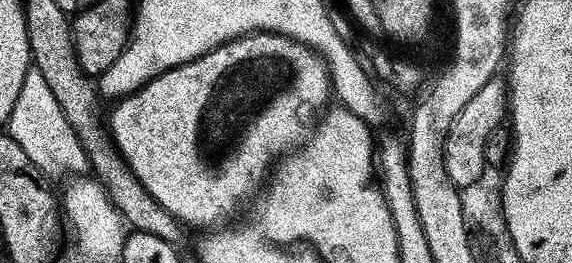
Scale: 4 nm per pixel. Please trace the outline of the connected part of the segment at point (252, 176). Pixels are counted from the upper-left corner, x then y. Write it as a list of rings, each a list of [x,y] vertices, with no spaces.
[[[253,31],[251,35],[243,35],[228,43],[218,45],[210,53],[206,53],[186,65],[178,65],[174,69],[154,77],[142,89],[124,96],[113,106],[116,108],[113,109],[112,116],[109,119],[107,117],[106,127],[120,156],[126,161],[126,165],[134,173],[134,177],[138,177],[138,181],[146,189],[146,193],[150,197],[154,197],[154,201],[158,201],[158,205],[162,205],[162,209],[166,209],[166,213],[170,213],[173,219],[179,221],[185,228],[212,229],[231,220],[228,218],[235,213],[236,206],[247,195],[254,194],[253,196],[255,196],[257,194],[256,186],[264,178],[265,180],[269,178],[270,168],[273,164],[303,144],[306,136],[313,130],[314,120],[329,106],[328,83],[330,84],[328,64],[325,63],[323,56],[313,51],[311,47],[288,39],[285,35],[272,35],[268,31]]]

